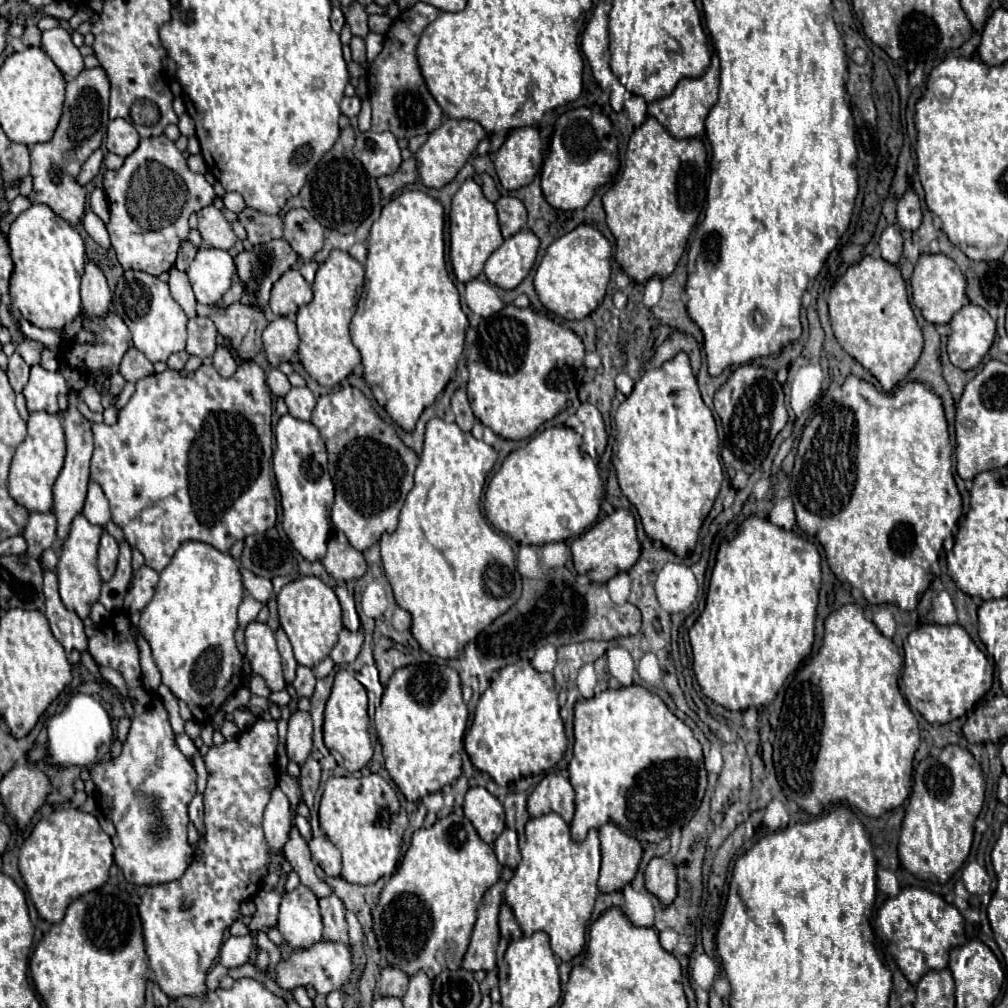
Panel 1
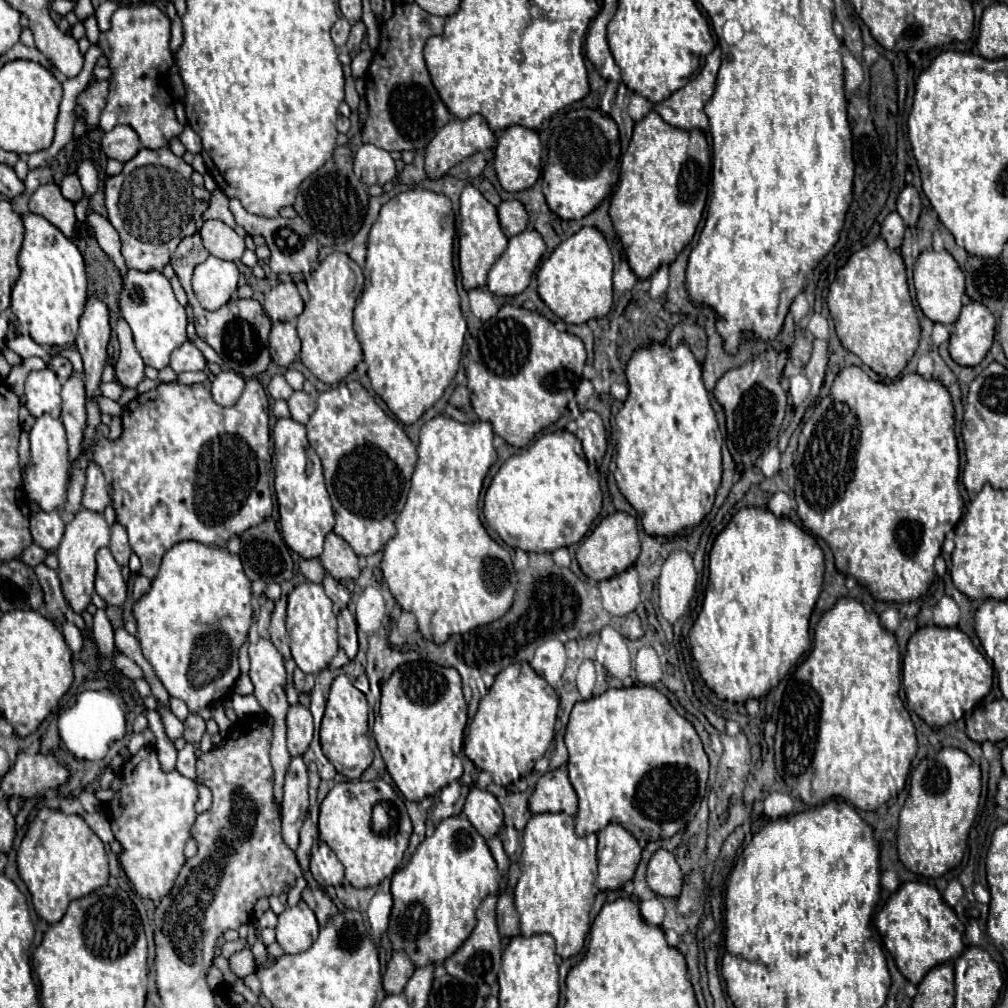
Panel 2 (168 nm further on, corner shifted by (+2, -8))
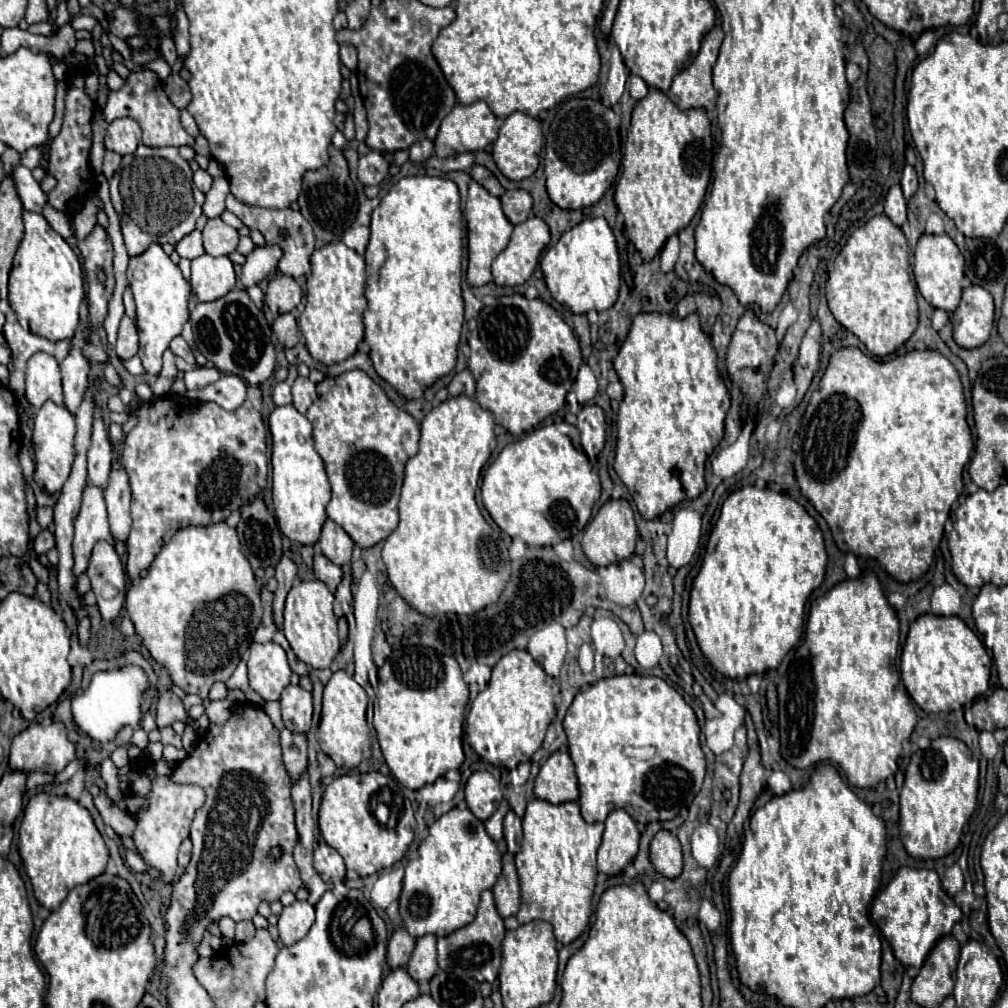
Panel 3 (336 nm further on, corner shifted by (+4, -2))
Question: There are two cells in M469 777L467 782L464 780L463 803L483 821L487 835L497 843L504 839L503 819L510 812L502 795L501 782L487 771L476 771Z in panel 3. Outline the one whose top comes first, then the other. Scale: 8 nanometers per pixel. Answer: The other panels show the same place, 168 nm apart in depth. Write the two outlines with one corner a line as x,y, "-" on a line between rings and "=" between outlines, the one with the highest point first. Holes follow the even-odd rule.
476,771
469,774
469,780
464,780
465,799
463,803
479,820
486,822
499,807
504,796
501,782
497,781
490,772
=
504,800
499,804
497,810
493,813
493,816
484,822
485,831
495,843
503,840
503,819
510,812
510,808
507,802

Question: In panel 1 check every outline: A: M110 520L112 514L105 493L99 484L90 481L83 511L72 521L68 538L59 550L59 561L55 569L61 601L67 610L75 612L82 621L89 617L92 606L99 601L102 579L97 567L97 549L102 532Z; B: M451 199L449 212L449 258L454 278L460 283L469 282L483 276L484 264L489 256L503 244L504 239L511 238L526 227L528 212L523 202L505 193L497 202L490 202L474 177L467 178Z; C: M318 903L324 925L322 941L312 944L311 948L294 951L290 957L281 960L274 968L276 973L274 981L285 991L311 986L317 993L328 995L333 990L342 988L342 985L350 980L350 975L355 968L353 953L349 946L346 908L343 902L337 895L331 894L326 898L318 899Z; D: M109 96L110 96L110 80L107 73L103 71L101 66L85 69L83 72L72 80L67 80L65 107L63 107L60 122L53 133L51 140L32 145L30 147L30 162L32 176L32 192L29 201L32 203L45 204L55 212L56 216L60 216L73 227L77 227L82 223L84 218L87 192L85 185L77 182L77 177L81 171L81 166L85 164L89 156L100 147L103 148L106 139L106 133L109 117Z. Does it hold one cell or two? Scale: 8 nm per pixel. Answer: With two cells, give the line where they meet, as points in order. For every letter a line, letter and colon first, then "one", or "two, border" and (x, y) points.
A: two, border (80, 512), (91, 523), (104, 528)
B: two, border (494, 203), (497, 223), (504, 238)
C: two, border (322, 941), (337, 940), (348, 946)
D: one

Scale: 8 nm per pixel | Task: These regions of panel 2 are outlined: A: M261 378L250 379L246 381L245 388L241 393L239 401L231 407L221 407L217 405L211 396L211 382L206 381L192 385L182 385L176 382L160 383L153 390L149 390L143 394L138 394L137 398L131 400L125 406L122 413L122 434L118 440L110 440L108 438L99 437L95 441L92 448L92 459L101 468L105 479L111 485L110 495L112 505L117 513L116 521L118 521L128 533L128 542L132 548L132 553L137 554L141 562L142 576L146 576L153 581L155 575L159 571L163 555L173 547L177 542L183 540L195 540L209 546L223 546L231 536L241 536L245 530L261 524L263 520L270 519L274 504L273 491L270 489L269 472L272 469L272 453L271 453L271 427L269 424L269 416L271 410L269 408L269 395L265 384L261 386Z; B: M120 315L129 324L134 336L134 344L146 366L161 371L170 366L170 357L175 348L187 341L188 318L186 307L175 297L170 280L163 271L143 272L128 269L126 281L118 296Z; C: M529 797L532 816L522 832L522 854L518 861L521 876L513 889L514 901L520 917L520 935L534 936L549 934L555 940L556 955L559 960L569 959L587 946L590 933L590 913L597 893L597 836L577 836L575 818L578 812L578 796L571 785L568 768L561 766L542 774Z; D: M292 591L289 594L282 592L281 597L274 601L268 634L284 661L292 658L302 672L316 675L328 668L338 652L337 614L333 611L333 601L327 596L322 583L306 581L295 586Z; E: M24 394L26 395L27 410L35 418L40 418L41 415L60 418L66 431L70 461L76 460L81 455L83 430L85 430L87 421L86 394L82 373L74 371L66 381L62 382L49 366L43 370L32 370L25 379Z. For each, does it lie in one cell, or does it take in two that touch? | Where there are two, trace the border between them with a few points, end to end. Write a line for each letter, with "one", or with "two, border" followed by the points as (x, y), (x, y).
A: one
B: one
C: two, border (533, 814), (545, 811), (564, 811), (573, 816)
D: two, border (288, 594), (285, 627), (289, 636), (289, 650), (292, 657)
E: two, border (63, 382), (60, 389), (60, 417)

